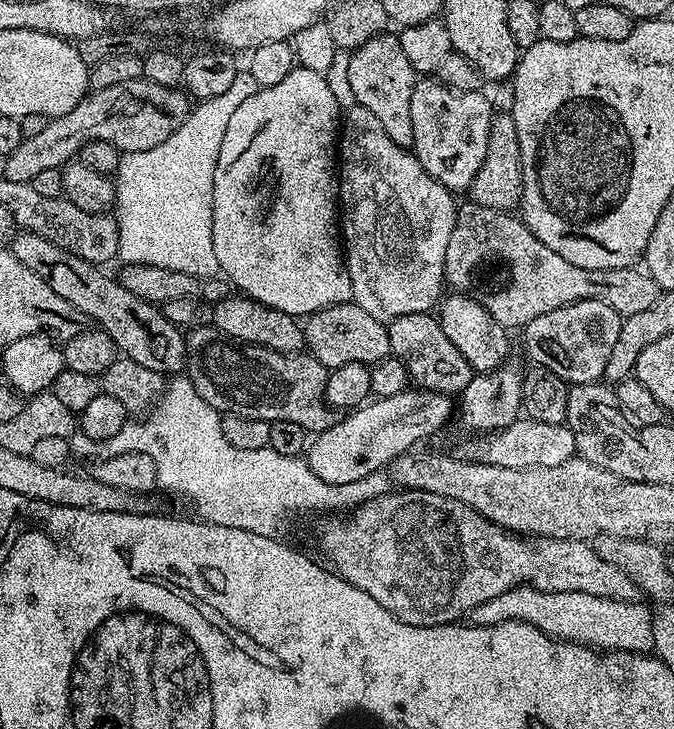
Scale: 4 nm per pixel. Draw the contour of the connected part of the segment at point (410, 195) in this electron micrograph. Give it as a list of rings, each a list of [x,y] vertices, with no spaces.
[[[360,104],[347,109],[342,116],[342,127],[338,137],[338,212],[342,217],[342,251],[344,264],[348,267],[350,282],[352,283],[352,300],[366,310],[366,314],[374,314],[374,318],[385,322],[394,318],[402,318],[402,314],[431,313],[439,305],[442,299],[442,291],[446,281],[444,278],[444,267],[446,266],[446,246],[450,246],[450,234],[454,234],[454,222],[456,221],[456,209],[458,200],[453,193],[448,191],[432,177],[429,172],[420,165],[420,160],[409,149],[398,146],[390,134],[386,134],[382,122],[370,114]]]

